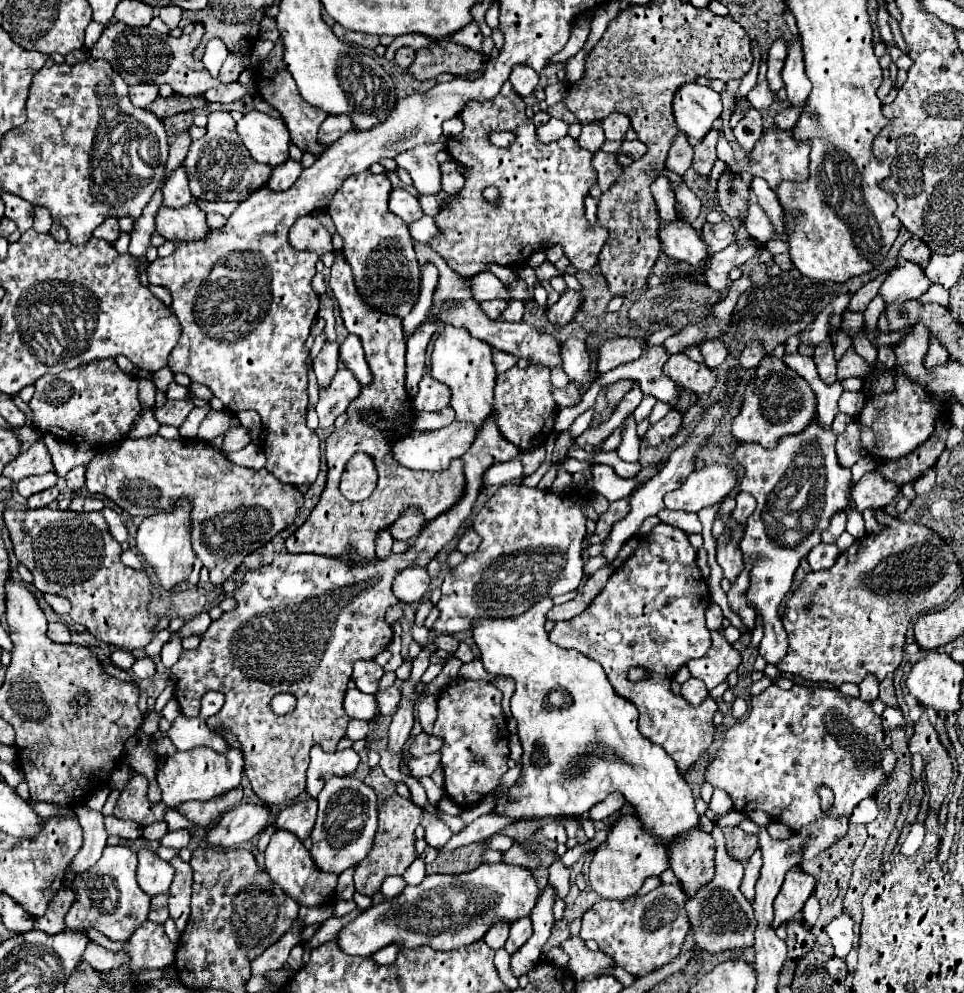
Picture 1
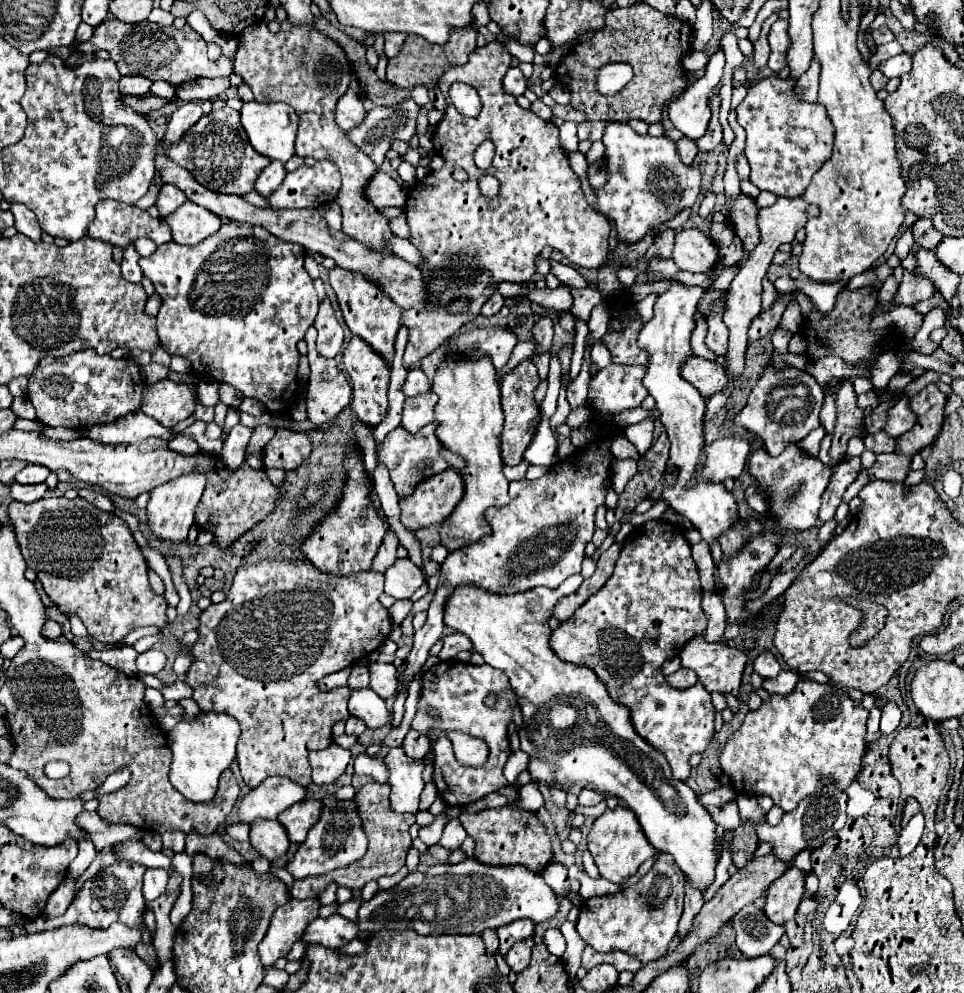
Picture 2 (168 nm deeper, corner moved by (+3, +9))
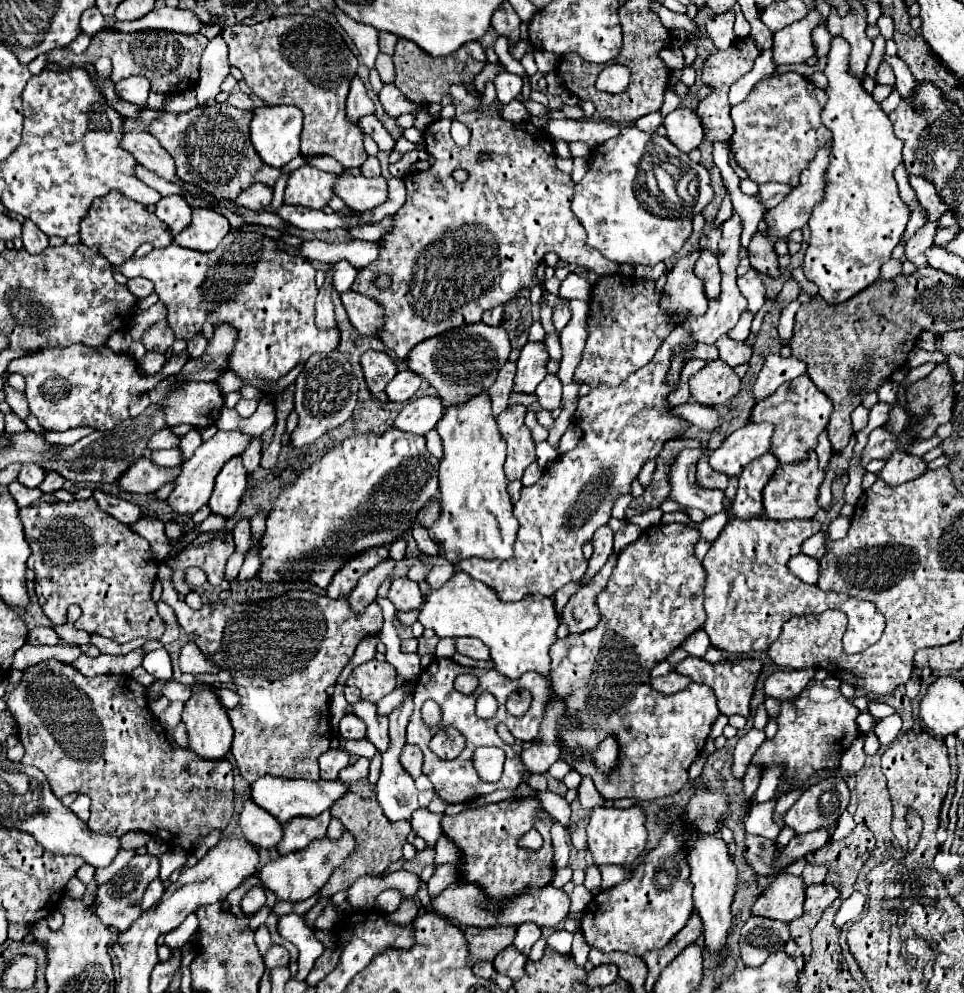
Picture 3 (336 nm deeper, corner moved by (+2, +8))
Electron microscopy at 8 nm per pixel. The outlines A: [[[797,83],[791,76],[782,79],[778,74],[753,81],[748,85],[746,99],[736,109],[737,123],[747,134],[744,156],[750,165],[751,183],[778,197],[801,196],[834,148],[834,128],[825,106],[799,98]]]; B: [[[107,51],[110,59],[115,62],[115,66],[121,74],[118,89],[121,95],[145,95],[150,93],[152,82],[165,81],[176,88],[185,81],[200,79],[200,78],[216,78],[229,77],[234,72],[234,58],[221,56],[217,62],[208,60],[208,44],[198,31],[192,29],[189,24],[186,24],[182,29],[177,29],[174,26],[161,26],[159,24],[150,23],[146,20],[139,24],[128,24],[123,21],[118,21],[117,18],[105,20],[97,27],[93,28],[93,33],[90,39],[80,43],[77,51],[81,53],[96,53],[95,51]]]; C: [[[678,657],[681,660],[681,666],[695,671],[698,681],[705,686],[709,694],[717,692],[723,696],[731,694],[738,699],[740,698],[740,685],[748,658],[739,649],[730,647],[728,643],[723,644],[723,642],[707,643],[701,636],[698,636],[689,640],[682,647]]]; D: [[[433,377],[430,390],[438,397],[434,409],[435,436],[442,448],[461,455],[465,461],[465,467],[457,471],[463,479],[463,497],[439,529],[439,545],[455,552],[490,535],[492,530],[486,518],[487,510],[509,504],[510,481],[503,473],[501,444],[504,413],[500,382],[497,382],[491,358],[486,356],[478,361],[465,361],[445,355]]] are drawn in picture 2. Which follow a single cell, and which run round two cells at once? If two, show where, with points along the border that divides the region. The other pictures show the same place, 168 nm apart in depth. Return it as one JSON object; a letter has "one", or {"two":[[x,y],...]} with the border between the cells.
{"A":"one","B":{"two":[[122,76],[140,75],[151,82]]},"C":"one","D":"one"}

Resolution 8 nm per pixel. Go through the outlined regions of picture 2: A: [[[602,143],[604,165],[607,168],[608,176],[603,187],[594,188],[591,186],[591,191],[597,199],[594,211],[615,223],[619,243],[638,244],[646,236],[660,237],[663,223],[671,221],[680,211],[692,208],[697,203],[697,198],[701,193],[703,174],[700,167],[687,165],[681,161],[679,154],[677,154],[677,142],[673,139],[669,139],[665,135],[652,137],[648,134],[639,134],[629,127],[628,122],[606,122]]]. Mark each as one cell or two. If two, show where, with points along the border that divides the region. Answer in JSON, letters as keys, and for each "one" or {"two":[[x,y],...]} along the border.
{"A":"one"}

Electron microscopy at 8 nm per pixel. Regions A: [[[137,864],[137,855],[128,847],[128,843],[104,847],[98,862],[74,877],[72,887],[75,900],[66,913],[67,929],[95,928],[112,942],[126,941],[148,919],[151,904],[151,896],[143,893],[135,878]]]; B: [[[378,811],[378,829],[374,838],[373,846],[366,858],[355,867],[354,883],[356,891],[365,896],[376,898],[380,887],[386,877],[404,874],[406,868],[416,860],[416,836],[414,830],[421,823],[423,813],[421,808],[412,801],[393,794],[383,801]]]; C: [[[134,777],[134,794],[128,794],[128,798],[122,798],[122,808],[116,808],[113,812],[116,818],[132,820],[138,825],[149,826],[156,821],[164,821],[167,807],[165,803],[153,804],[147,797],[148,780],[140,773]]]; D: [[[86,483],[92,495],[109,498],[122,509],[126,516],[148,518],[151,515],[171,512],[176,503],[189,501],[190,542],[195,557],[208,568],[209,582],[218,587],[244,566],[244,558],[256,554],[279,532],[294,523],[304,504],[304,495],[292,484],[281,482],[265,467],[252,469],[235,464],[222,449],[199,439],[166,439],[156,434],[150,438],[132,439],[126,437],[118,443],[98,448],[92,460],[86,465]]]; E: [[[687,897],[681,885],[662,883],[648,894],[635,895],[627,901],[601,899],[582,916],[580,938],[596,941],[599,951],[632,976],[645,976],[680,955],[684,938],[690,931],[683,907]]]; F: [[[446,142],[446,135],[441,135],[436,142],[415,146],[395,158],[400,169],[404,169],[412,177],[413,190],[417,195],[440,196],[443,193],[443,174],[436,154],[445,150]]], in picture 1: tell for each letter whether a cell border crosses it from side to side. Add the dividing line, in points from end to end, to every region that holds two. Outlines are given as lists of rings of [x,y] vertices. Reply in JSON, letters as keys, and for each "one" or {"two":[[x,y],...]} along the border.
{"A":"one","B":"one","C":"one","D":"one","E":"one","F":"one"}

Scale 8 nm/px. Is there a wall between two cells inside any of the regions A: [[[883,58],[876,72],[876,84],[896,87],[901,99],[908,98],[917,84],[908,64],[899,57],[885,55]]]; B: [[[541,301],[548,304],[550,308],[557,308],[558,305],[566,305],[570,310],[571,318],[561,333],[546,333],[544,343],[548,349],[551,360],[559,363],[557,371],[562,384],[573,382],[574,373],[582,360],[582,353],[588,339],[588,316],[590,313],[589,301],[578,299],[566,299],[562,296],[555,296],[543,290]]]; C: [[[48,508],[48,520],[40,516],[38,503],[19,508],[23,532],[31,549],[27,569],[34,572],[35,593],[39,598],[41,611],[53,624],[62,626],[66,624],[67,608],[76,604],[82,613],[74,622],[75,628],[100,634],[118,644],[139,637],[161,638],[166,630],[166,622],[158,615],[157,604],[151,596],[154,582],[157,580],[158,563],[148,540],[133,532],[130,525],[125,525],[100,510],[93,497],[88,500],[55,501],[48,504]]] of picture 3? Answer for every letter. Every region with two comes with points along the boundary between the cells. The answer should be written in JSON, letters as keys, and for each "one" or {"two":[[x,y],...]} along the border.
{"A":{"two":[[883,63],[885,62],[891,68],[894,75],[894,86]]},"B":{"two":[[560,334],[559,343],[562,355],[559,362]]},"C":"one"}

